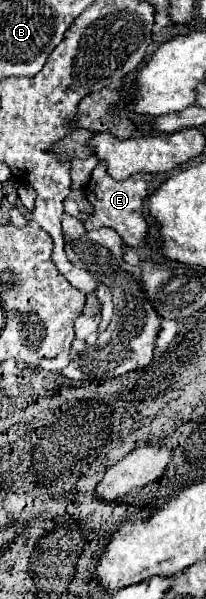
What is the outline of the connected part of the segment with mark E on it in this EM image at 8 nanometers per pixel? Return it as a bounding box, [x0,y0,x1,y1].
[84,162,150,248]

